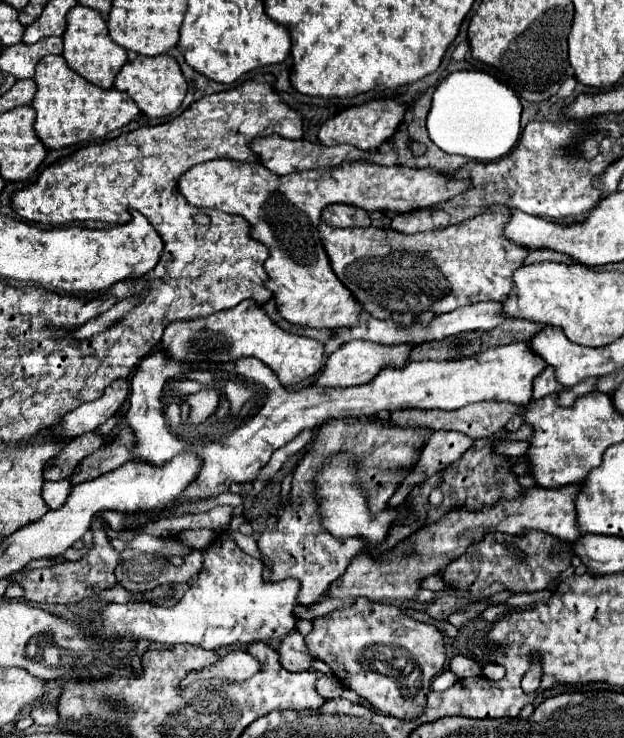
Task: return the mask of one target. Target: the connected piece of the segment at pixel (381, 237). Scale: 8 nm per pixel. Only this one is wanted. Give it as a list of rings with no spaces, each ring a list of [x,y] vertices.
[[[484,209],[480,215],[464,223],[414,235],[406,235],[384,227],[334,229],[326,223],[320,223],[318,231],[336,277],[362,303],[364,311],[378,319],[394,319],[396,325],[406,327],[414,323],[414,319],[424,311],[440,315],[468,303],[506,301],[506,297],[510,295],[510,287],[514,285],[512,273],[524,265],[524,259],[528,257],[530,251],[514,245],[514,241],[506,241],[502,225],[506,225],[506,215],[500,215],[496,209]]]

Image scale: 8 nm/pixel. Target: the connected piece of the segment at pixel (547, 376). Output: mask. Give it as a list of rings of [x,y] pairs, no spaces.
[[[546,367],[536,379],[534,379],[534,399],[542,399],[546,395],[552,395],[552,393],[560,393],[560,391],[566,391],[568,387],[564,385],[558,385],[556,377],[554,377],[554,369]]]

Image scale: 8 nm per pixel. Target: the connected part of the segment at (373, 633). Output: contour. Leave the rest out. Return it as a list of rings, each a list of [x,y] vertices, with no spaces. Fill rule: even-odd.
[[[364,597],[356,599],[350,609],[336,609],[312,623],[314,629],[306,635],[308,651],[328,663],[346,689],[356,691],[392,717],[414,719],[422,713],[430,683],[446,663],[442,633],[434,625],[404,615],[396,605],[374,603]]]

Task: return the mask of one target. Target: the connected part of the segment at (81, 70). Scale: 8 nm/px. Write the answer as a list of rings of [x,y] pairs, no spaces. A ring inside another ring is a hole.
[[[76,5],[68,11],[66,19],[68,19],[68,27],[64,33],[64,53],[62,55],[68,63],[68,67],[74,69],[84,79],[88,79],[90,83],[94,83],[96,87],[110,89],[116,73],[128,61],[126,49],[122,49],[120,45],[114,45],[114,41],[110,41],[106,21],[98,11],[94,11],[90,7]]]

